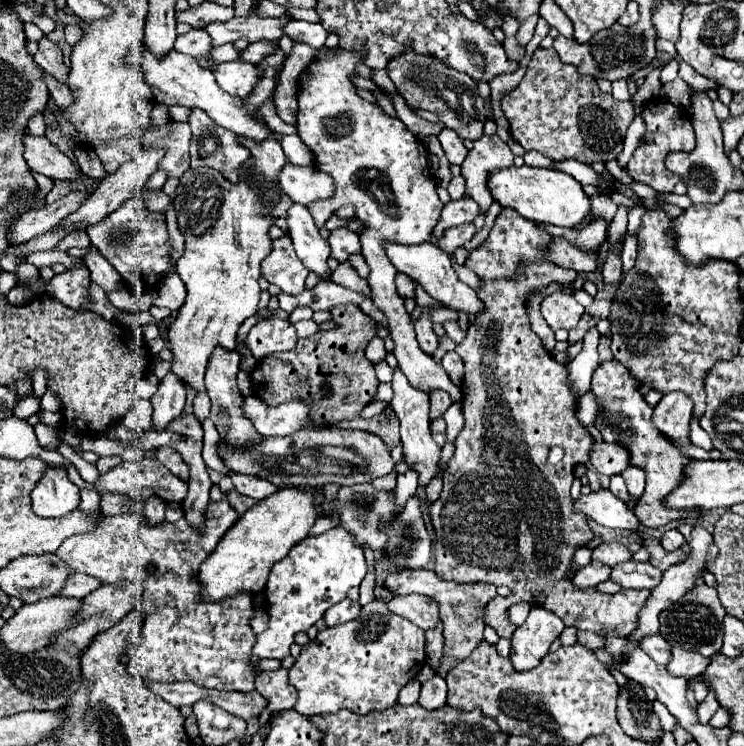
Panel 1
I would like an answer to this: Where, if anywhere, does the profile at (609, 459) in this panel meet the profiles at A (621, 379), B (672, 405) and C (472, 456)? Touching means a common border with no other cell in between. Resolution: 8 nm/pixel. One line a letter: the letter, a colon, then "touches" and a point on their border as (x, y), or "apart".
A: touches (622, 446)
B: apart
C: touches (588, 452)

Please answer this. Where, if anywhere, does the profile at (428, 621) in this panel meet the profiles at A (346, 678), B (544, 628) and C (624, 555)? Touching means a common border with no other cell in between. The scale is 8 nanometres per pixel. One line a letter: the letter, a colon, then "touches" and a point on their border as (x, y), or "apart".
A: touches (404, 617)
B: apart
C: apart

